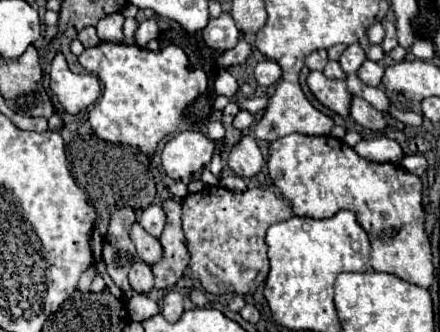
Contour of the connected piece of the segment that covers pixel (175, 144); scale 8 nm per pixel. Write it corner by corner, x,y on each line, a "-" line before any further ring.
184,130
170,138
162,150
162,166
174,180
186,180
202,170
214,154
222,154
224,142
214,142
202,132

